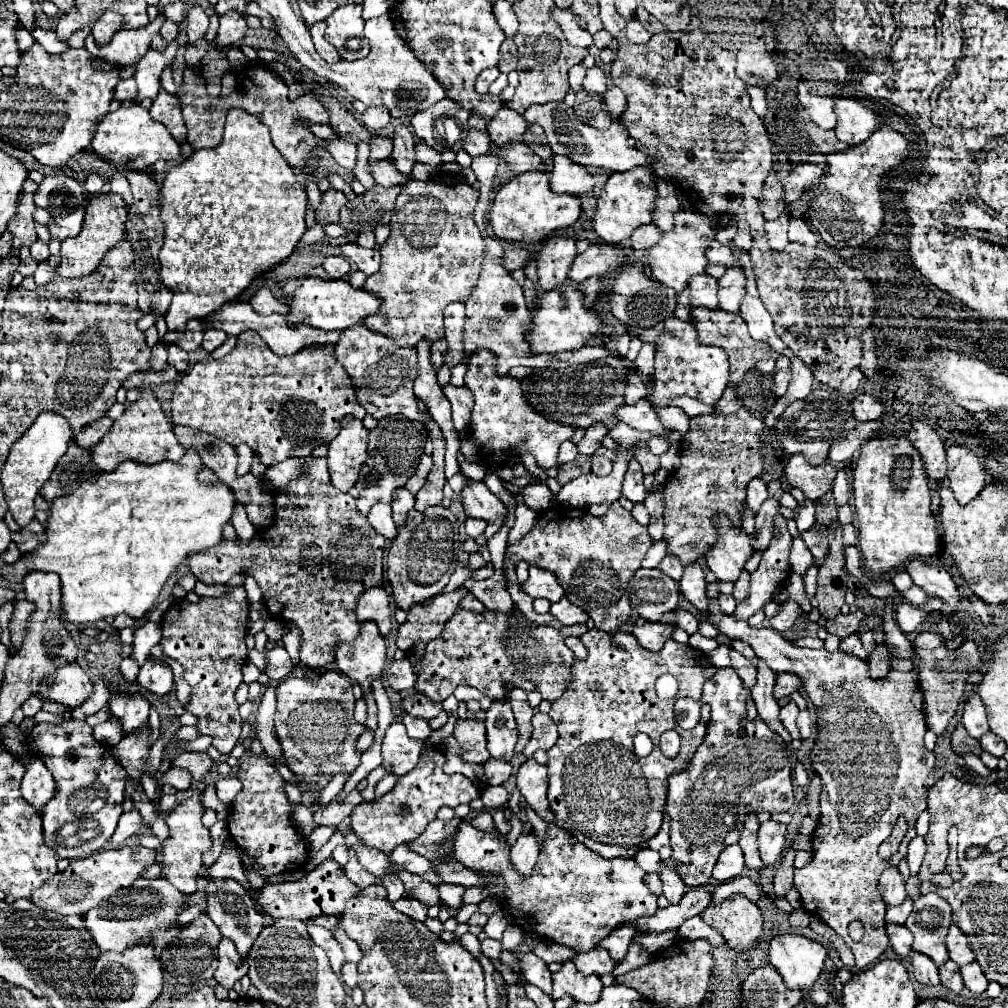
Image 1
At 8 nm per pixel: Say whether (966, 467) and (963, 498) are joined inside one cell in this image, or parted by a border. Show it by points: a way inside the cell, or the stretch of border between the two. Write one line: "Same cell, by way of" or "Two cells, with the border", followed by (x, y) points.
Same cell, by way of (966, 483)

